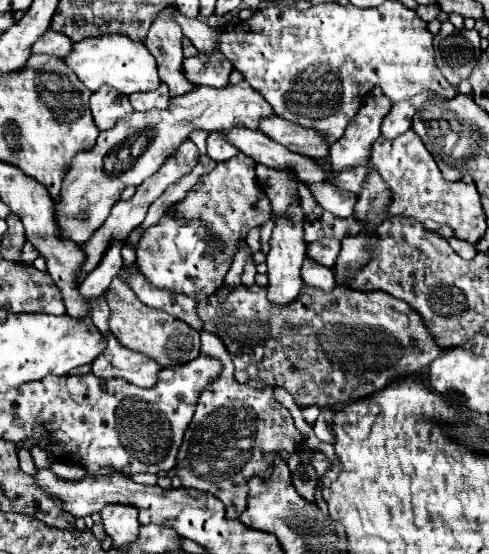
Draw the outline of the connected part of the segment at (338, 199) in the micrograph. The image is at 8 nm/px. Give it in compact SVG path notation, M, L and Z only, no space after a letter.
M323 181L323 183L315 183L315 185L307 185L313 193L313 197L317 199L317 203L337 215L337 217L351 217L355 203L357 203L357 195L351 195L347 191L339 191L337 187L331 187L331 183Z

